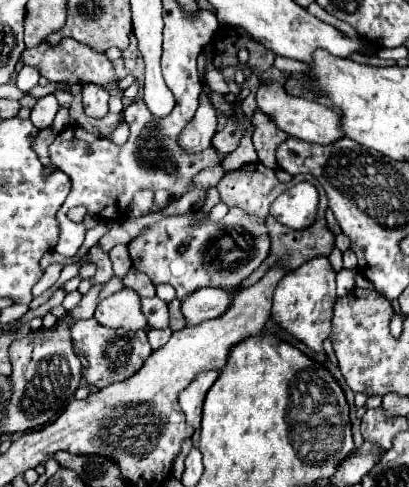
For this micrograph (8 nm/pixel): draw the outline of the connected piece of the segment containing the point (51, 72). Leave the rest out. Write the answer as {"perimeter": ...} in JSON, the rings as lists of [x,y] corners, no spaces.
{"perimeter":[[[43,40],[39,46],[27,48],[21,56],[21,62],[39,68],[41,76],[45,76],[49,82],[65,82],[65,84],[93,82],[99,86],[107,86],[113,82],[113,64],[107,60],[107,56],[95,52],[93,48],[77,40],[61,40],[57,46],[51,46],[47,44],[47,40]]]}

